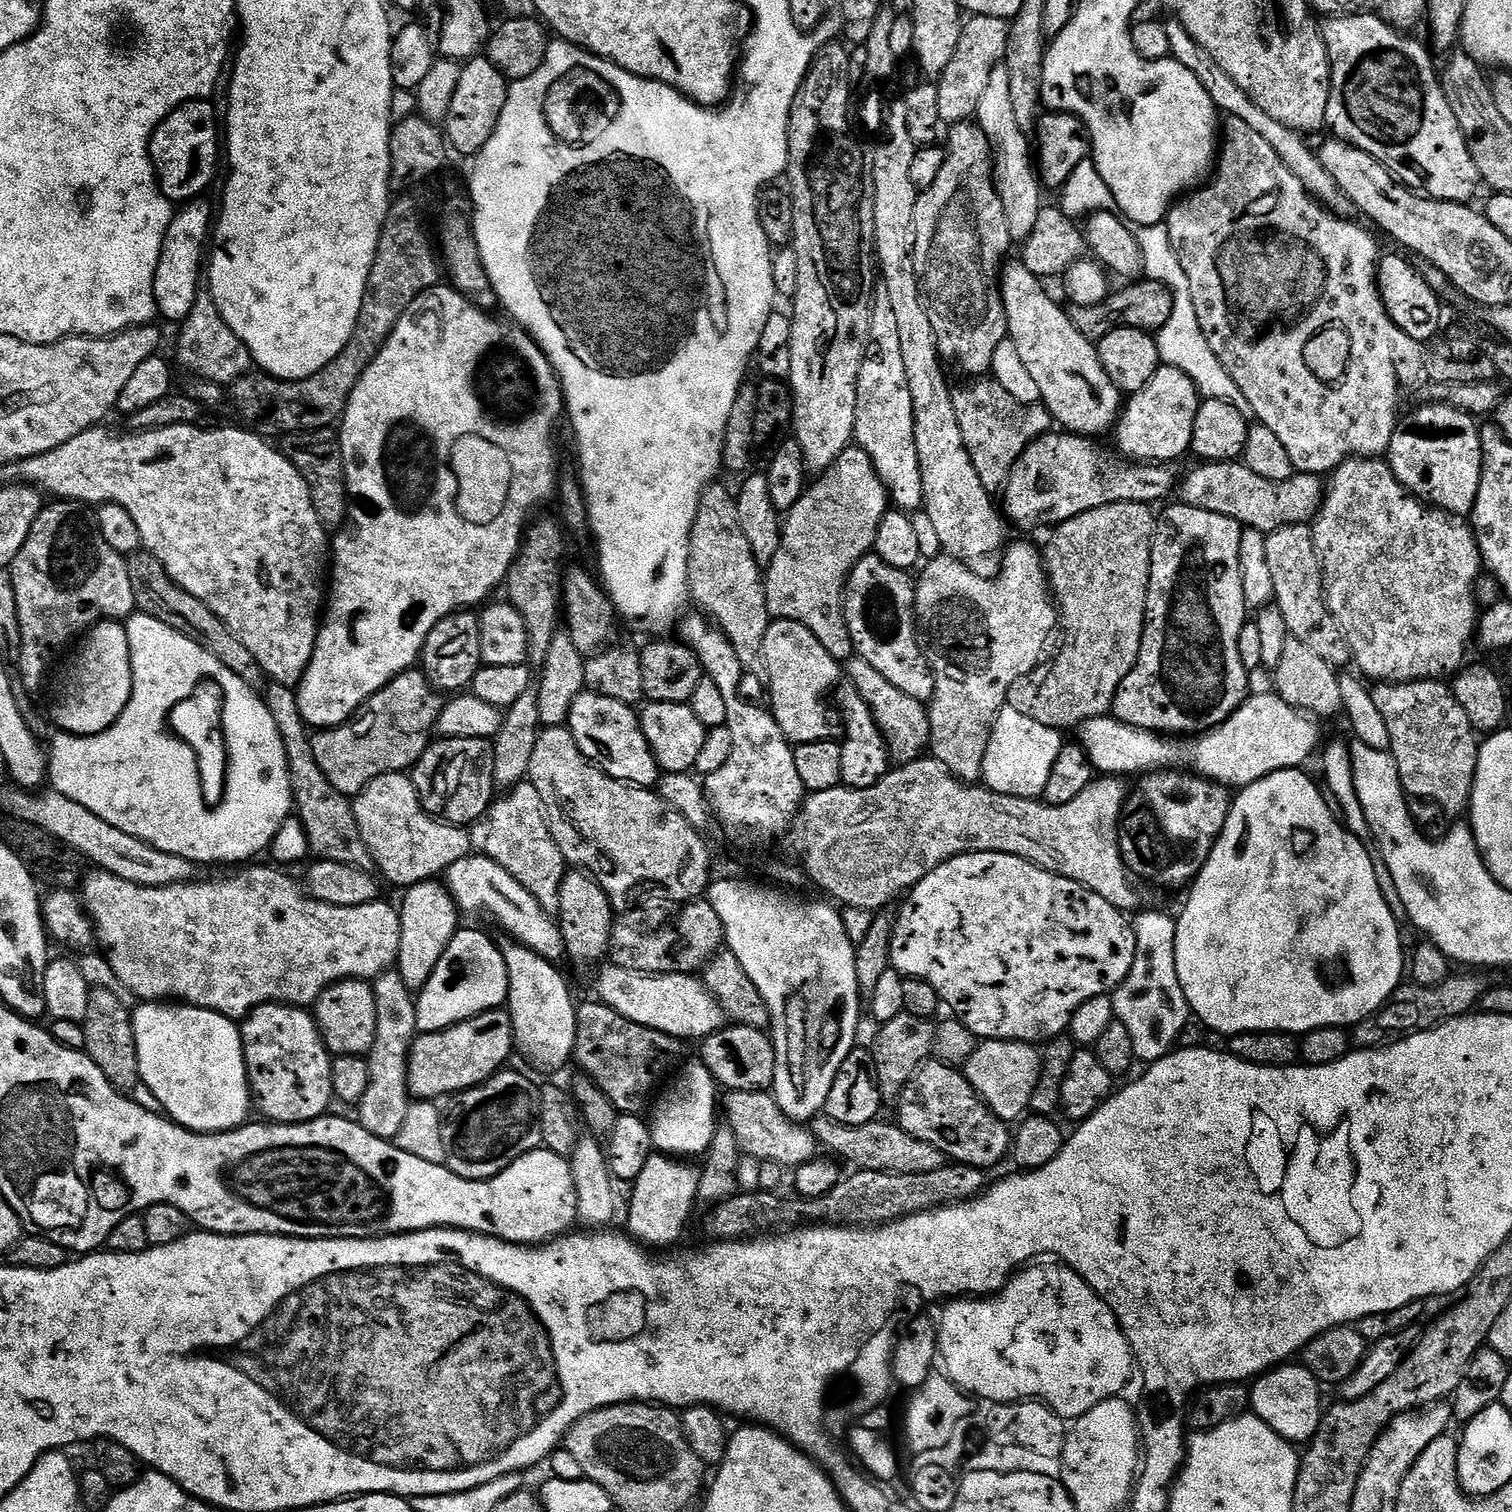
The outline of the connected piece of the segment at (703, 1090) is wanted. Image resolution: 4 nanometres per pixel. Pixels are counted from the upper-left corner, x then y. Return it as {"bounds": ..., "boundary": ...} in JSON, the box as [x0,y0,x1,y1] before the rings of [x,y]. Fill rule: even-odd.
{"bounds":[628,1058,718,1250],"boundary":[[[693,1058],[672,1080],[672,1085],[661,1091],[651,1105],[650,1138],[657,1153],[642,1166],[642,1174],[631,1181],[632,1197],[628,1200],[628,1228],[633,1240],[652,1250],[668,1250],[671,1244],[680,1240],[692,1207],[698,1204],[700,1194],[700,1174],[694,1167],[675,1160],[672,1156],[703,1157],[716,1133],[717,1125],[712,1124],[712,1103],[716,1100],[718,1085],[714,1074],[710,1074],[703,1060]],[[656,1104],[656,1105],[655,1105]],[[660,1248],[660,1249],[655,1249]]]}

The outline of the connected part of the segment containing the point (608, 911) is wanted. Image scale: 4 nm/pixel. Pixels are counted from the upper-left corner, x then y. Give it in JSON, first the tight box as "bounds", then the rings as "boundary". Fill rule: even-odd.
{"bounds":[558,870,614,960],"boundary":[[[579,870],[565,871],[558,890],[558,923],[567,959],[600,960],[609,955],[614,927],[612,911],[612,900],[593,876]]]}

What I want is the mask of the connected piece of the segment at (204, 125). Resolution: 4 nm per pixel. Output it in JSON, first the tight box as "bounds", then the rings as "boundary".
{"bounds":[152,99,222,202],"boundary":[[[211,99],[188,100],[173,110],[152,135],[152,165],[156,171],[156,181],[160,184],[160,193],[170,201],[187,202],[203,197],[216,176],[216,159],[222,156],[222,128],[216,125],[215,106]]]}

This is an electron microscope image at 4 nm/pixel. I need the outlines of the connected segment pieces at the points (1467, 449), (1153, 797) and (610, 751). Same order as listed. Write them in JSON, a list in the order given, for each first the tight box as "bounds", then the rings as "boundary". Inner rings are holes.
[{"bounds":[1386,402,1484,517],"boundary":[[[1424,402],[1421,408],[1414,409],[1397,423],[1386,462],[1410,496],[1452,516],[1471,517],[1484,465],[1477,417],[1449,404]]]},{"bounds":[1118,770,1233,888],"boundary":[[[1184,770],[1153,771],[1147,773],[1140,781],[1142,782],[1137,786],[1136,793],[1127,797],[1118,823],[1118,843],[1124,865],[1137,881],[1145,880],[1146,883],[1157,884],[1160,888],[1191,885],[1216,845],[1220,829],[1223,828],[1232,808],[1233,797],[1223,784],[1204,779],[1197,774],[1189,774]]]},{"bounds":[566,690,661,788],"boundary":[[[585,690],[580,693],[578,698],[574,698],[566,726],[572,731],[572,737],[578,746],[578,750],[582,750],[584,757],[591,764],[595,764],[596,767],[604,771],[610,778],[622,780],[626,784],[634,784],[637,788],[652,788],[661,779],[660,767],[646,742],[646,736],[642,734],[640,717],[633,705],[623,704],[614,698],[606,698],[596,692]]]}]

